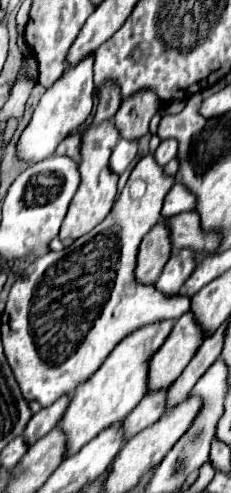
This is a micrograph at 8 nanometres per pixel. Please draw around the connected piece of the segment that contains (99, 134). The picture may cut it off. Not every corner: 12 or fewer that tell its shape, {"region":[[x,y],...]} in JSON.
{"region":[[113,119],[87,125],[81,185],[61,239],[89,233],[111,211],[119,175]]}

